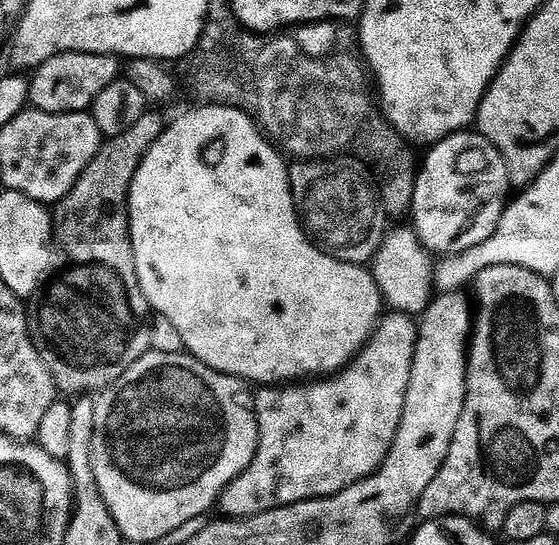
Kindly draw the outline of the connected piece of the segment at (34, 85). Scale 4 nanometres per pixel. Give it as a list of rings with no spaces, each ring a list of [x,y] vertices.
[[[60,51],[54,57],[46,57],[42,65],[31,72],[28,81],[29,104],[43,111],[88,111],[94,97],[118,78],[122,63],[115,55],[99,55],[96,51]]]

